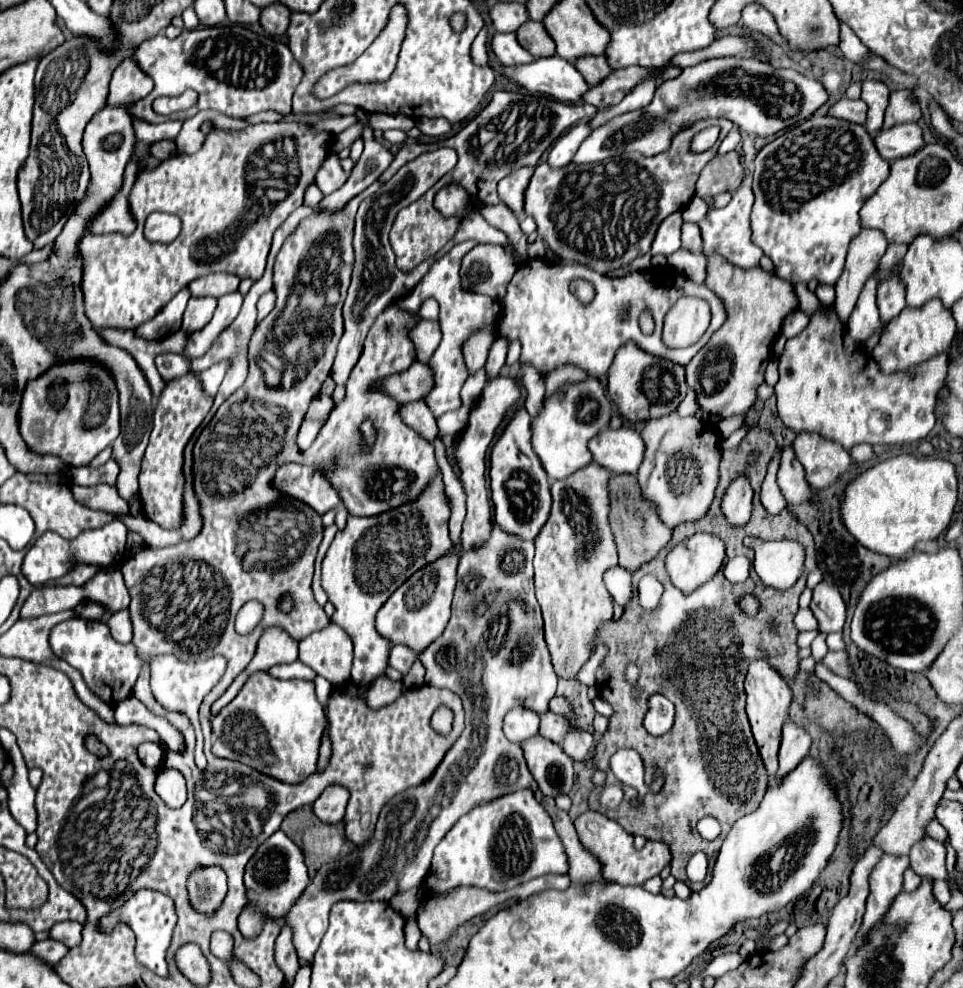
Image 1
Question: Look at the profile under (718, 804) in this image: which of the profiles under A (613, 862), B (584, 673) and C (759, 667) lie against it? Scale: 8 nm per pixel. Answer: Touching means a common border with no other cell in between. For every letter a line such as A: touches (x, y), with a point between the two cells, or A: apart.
A: touches (615, 821)
B: touches (601, 660)
C: touches (746, 713)

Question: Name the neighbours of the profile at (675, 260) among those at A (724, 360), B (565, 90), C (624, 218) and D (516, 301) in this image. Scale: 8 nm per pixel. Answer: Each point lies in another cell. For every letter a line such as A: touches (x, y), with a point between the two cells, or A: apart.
A: touches (706, 269)
B: apart
C: apart
D: touches (685, 275)

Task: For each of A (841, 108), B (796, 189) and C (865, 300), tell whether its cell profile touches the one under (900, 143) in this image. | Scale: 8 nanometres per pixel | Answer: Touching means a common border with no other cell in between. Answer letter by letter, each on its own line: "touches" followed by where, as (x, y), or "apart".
A: apart
B: touches (879, 152)
C: apart

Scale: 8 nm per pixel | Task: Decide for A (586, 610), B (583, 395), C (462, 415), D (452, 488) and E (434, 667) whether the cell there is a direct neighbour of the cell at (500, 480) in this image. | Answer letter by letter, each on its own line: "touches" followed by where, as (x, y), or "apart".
A: touches (549, 511)
B: touches (536, 453)
C: apart
D: apart
E: touches (510, 533)

